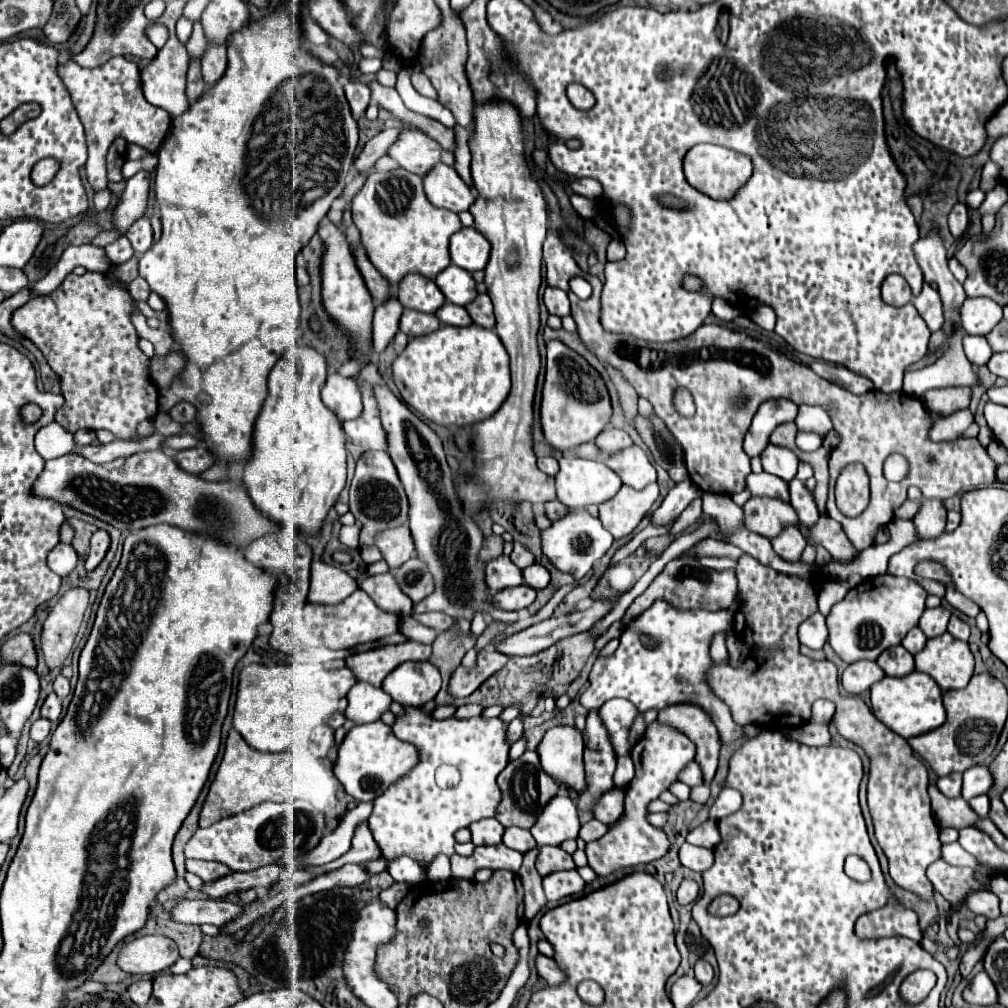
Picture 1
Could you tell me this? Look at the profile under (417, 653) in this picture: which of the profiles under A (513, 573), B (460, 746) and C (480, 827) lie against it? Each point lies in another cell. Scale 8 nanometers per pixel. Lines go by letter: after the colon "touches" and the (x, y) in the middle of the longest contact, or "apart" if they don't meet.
A: apart
B: apart
C: apart

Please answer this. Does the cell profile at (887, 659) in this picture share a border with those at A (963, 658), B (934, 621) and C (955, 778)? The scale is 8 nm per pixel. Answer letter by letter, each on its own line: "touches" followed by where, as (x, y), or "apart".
A: touches (914, 662)
B: apart
C: apart

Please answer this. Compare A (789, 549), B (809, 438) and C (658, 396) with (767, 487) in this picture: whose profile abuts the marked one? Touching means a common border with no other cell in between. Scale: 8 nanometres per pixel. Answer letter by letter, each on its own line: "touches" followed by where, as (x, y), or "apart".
A: apart
B: apart
C: touches (745, 481)

